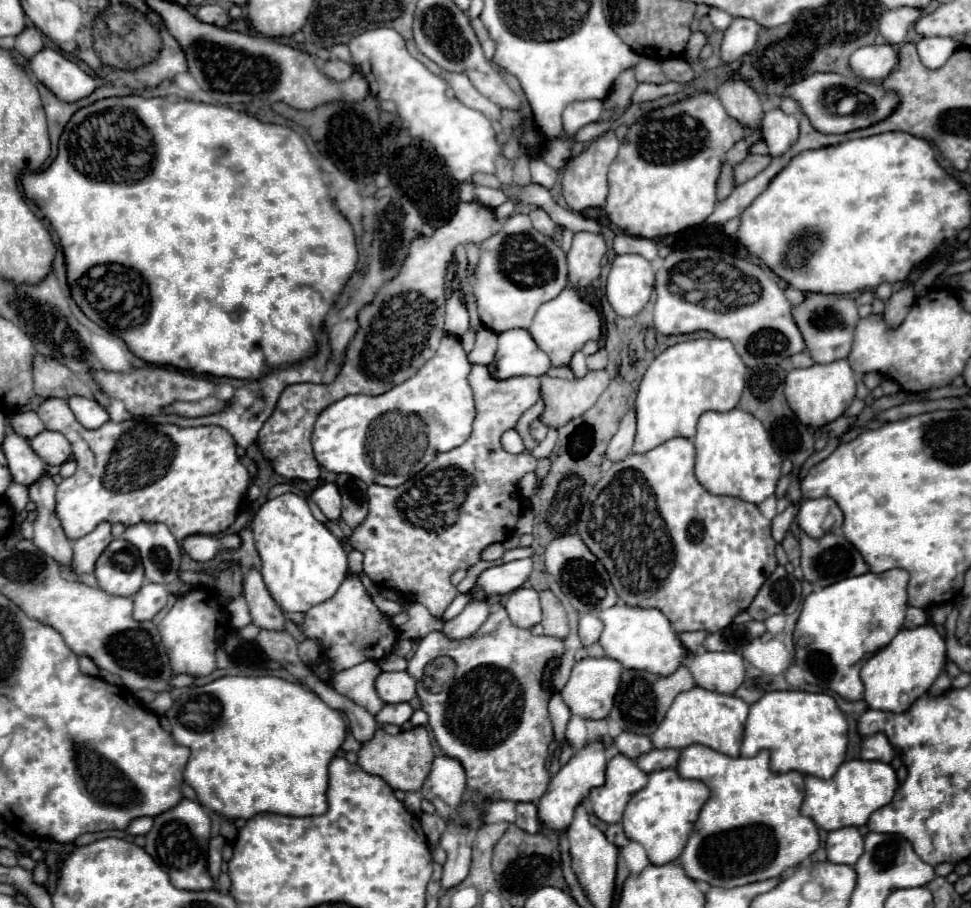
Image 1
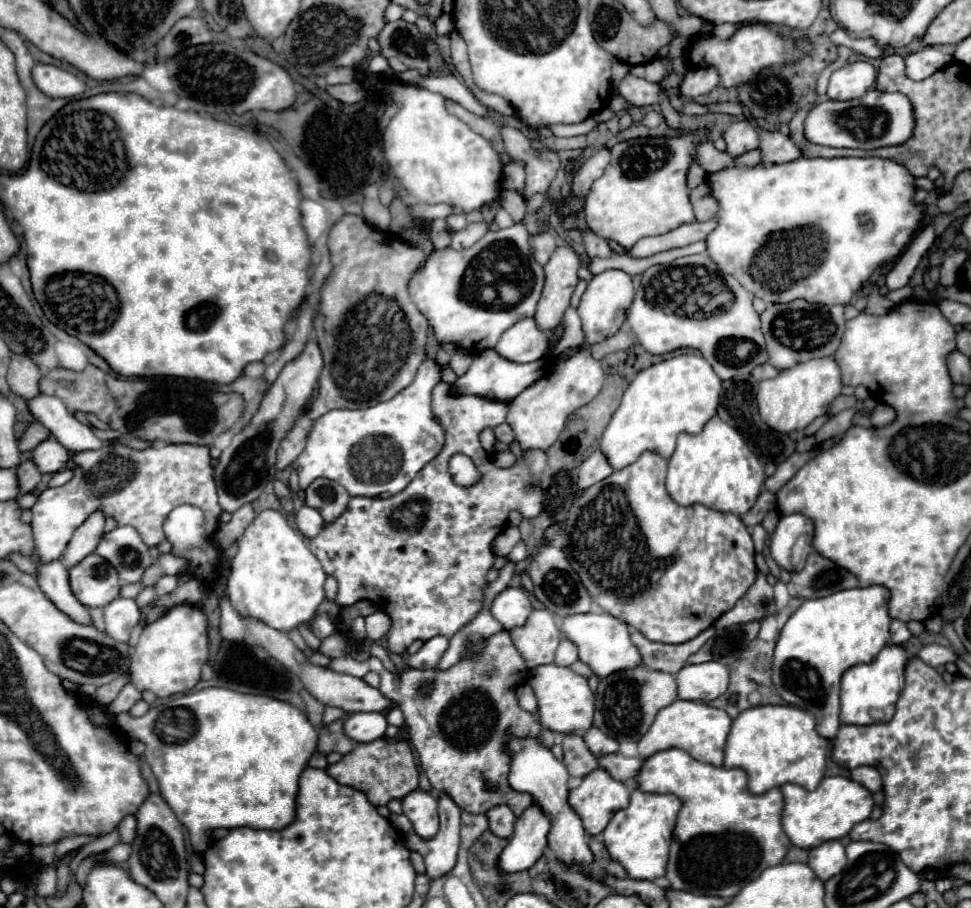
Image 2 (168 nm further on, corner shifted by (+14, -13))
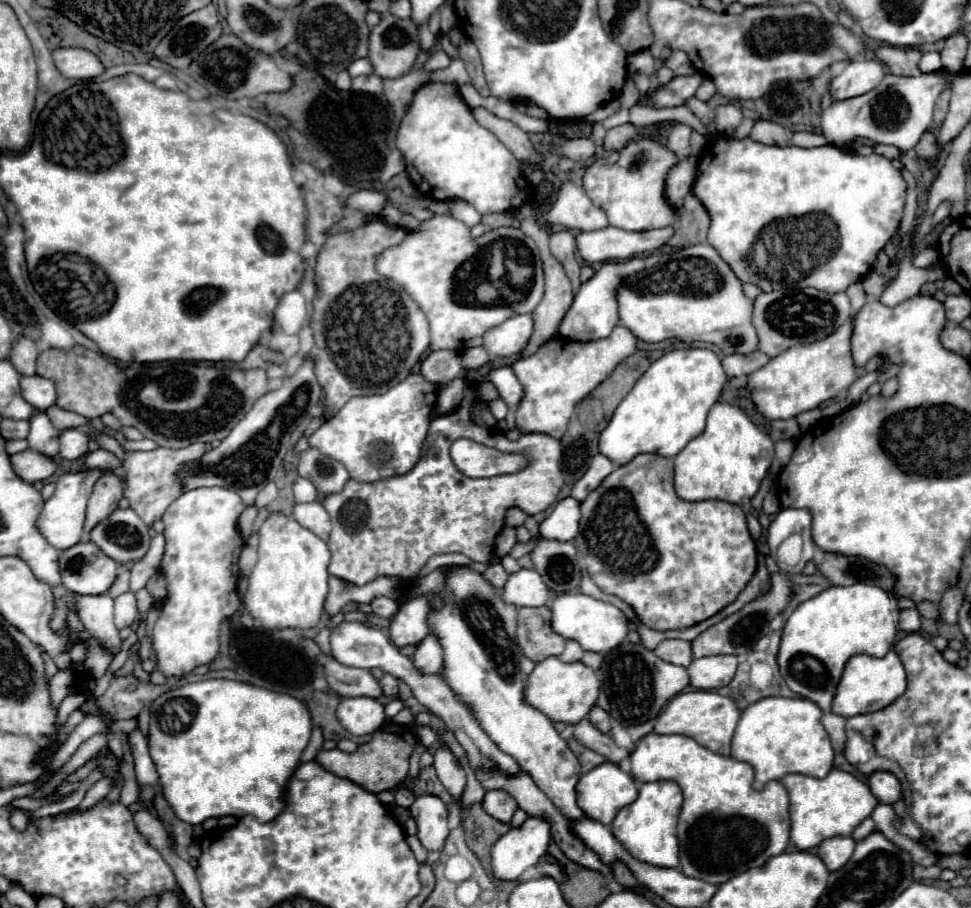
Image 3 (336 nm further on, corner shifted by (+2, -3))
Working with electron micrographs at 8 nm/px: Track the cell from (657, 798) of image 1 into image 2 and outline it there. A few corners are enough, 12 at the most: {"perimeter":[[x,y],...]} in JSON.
{"perimeter":[[632,791],[602,831],[628,877],[666,873],[680,811],[670,793]]}

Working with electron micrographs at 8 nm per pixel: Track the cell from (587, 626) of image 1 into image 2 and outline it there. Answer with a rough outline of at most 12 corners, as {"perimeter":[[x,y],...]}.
{"perimeter":[[566,637],[556,651],[556,665],[570,667],[576,661],[576,645]]}

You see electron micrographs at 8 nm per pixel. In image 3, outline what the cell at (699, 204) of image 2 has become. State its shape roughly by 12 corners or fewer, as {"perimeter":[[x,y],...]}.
{"perimeter":[[690,191],[672,247],[706,241],[710,215]]}

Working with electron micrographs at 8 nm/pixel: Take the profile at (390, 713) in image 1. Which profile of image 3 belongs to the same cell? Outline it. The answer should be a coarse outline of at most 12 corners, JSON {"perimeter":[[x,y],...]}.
{"perimeter":[[372,697],[344,699],[338,721],[352,735],[370,735],[386,723]]}

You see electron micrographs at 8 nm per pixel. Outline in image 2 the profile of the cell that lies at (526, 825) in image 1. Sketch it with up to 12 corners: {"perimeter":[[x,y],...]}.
{"perimeter":[[508,805],[488,809],[488,827],[496,837],[512,835],[516,817]]}

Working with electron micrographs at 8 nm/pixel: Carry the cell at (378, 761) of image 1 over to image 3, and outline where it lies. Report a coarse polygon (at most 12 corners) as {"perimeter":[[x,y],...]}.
{"perimeter":[[382,725],[354,753],[320,751],[316,761],[370,793],[408,777],[416,743],[408,727]]}

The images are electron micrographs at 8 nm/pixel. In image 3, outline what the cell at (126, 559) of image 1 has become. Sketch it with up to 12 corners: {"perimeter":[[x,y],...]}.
{"perimeter":[[92,541],[60,557],[62,585],[102,595],[120,565]]}

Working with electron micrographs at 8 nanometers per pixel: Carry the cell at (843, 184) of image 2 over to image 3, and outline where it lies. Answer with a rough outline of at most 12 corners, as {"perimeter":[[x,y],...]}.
{"perimeter":[[716,137],[708,243],[762,291],[840,293],[900,229],[892,161]]}

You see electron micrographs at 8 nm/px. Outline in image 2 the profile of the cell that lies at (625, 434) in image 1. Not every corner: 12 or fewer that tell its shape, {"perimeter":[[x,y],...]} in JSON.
{"perimeter":[[594,451],[582,465],[578,489],[606,479],[614,469]]}

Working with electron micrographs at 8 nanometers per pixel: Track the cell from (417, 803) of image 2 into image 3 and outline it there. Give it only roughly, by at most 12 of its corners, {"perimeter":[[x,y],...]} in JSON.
{"perimeter":[[420,795],[410,813],[428,851],[442,851],[448,809],[436,795]]}

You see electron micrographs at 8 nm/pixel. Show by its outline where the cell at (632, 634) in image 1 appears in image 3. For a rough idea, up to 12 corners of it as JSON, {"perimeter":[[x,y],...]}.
{"perimeter":[[584,593],[552,601],[552,629],[606,655],[628,639],[618,607]]}

